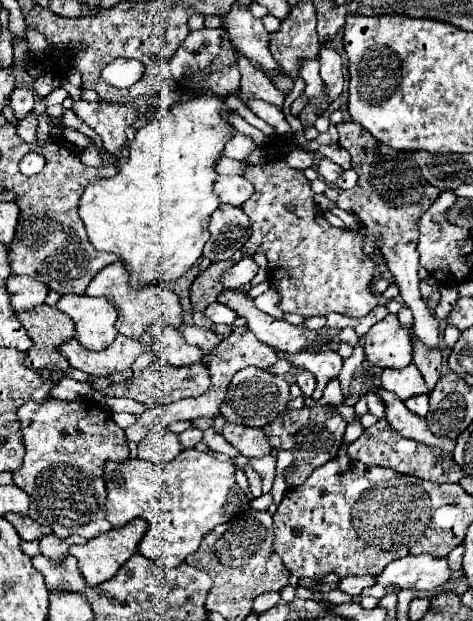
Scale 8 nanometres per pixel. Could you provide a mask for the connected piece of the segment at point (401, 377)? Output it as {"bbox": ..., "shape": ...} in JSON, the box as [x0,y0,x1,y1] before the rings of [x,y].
{"bbox":[380,363,426,401],"shape":[[[410,363],[404,369],[384,369],[380,375],[380,385],[386,391],[392,391],[398,399],[406,401],[408,397],[426,393],[426,383],[422,381],[422,375],[418,373],[418,367]]]}

